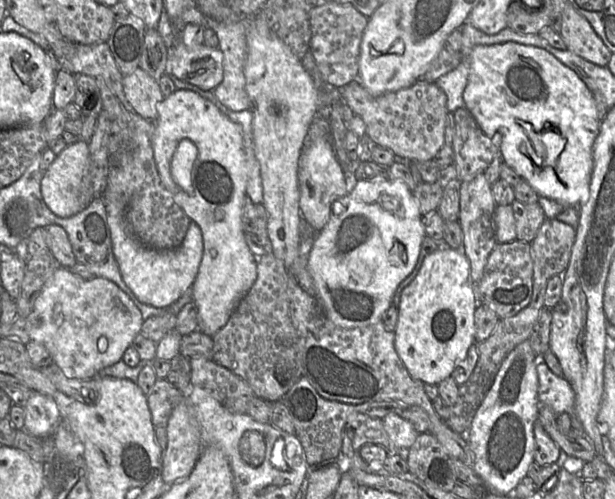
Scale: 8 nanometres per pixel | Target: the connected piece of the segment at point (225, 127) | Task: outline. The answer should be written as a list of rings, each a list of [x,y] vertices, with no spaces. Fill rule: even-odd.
[[[176,89],[157,103],[157,119],[154,126],[152,148],[162,184],[185,214],[199,226],[202,233],[203,256],[190,290],[197,307],[198,331],[214,336],[229,320],[257,278],[257,257],[250,252],[241,226],[247,185],[242,131],[219,106],[187,89]]]

